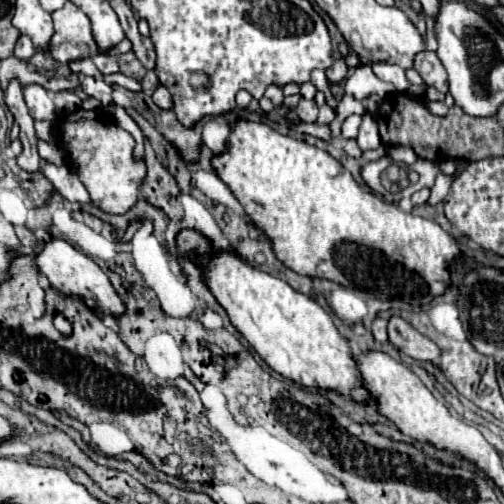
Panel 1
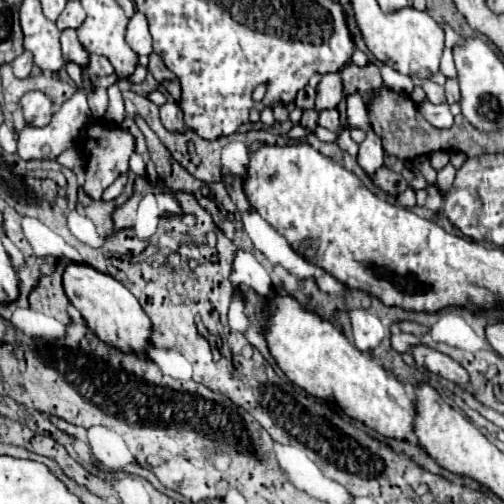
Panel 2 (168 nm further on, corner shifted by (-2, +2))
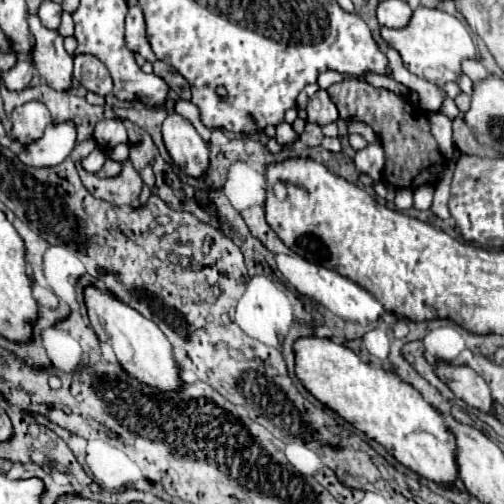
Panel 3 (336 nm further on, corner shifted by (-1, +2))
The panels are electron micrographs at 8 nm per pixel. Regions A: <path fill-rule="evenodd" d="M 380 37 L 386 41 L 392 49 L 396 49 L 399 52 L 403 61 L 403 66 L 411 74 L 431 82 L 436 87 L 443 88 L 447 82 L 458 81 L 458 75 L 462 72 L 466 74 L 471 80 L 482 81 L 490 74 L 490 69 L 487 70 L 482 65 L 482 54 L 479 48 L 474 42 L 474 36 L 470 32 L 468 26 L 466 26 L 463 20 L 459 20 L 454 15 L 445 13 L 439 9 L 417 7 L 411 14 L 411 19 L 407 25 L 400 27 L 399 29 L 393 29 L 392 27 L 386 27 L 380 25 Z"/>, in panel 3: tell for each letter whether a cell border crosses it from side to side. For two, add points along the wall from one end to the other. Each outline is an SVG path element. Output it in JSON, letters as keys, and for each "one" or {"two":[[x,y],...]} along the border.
{"A":{"two":[[480,60],[466,57],[460,64],[461,71]]}}

